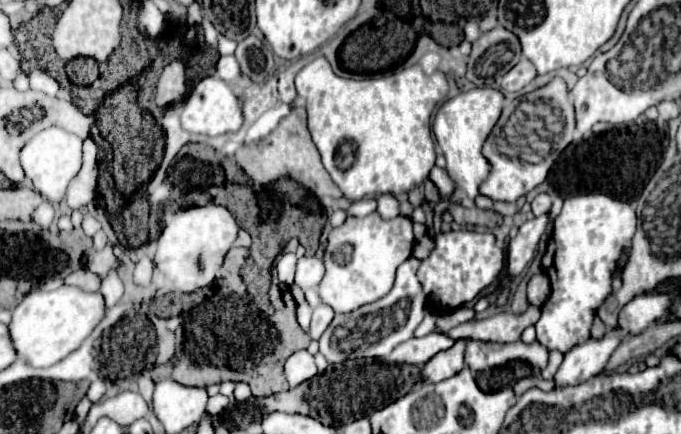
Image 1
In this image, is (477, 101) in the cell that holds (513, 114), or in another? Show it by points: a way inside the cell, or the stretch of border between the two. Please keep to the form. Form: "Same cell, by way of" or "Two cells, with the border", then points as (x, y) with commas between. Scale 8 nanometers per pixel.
Two cells, with the border (479, 187), (487, 179), (490, 172), (490, 164), (482, 155), (482, 147), (485, 140), (489, 137), (491, 130), (499, 121), (502, 109), (506, 103)

